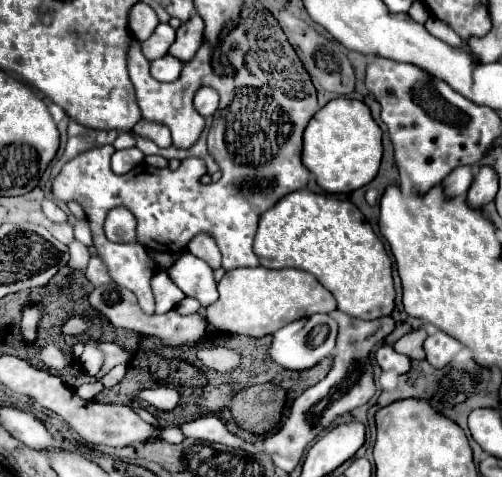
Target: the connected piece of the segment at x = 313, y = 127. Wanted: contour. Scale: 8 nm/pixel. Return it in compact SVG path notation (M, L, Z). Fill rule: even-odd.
M336 98L320 108L304 130L302 164L316 174L318 186L332 194L354 192L378 174L382 160L382 130L372 120L370 110L360 100Z

